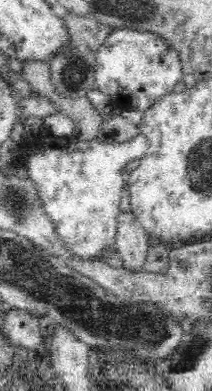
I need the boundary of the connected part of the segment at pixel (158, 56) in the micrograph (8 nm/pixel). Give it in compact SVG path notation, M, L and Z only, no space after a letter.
M128 28L112 29L110 36L100 46L95 61L95 88L107 94L114 107L126 110L146 111L152 108L154 102L157 102L166 94L169 95L174 90L174 86L178 82L182 82L182 78L185 75L179 54L161 36Z

